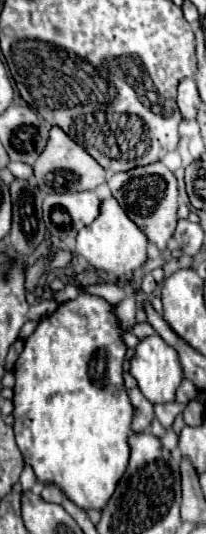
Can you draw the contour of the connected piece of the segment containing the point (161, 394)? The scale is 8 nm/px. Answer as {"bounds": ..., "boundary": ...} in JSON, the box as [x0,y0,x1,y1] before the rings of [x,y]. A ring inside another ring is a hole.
{"bounds":[131,335,183,403],"boundary":[[[159,335],[139,341],[131,359],[131,375],[137,379],[141,393],[151,403],[175,401],[175,391],[183,379],[179,357]]]}

